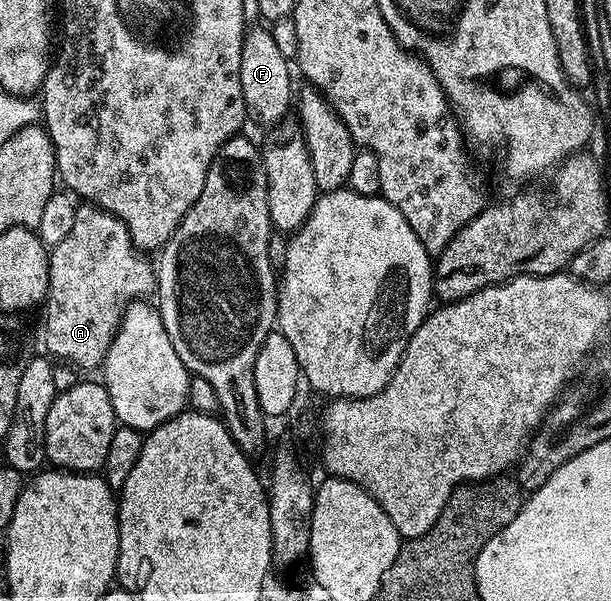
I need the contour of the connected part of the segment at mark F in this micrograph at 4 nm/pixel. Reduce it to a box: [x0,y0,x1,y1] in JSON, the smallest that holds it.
[240,26,292,126]

